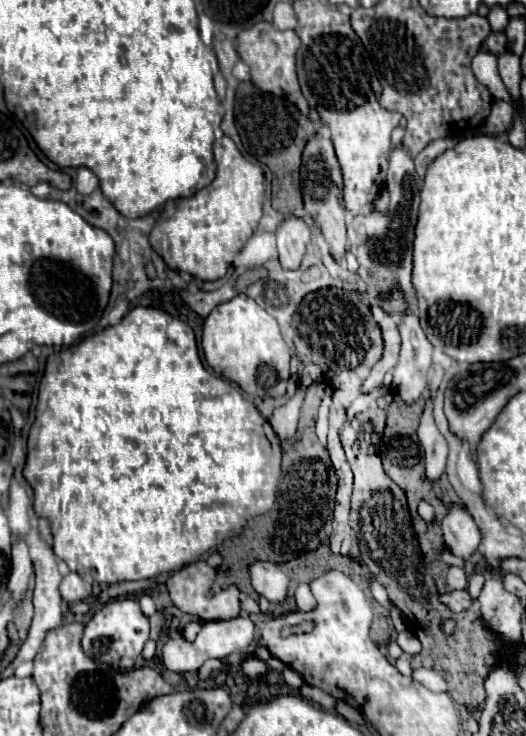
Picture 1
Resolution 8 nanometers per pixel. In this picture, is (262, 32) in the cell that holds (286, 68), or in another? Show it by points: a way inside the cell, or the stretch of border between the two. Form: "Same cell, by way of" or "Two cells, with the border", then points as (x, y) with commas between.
Same cell, by way of (286, 63), (276, 60)

